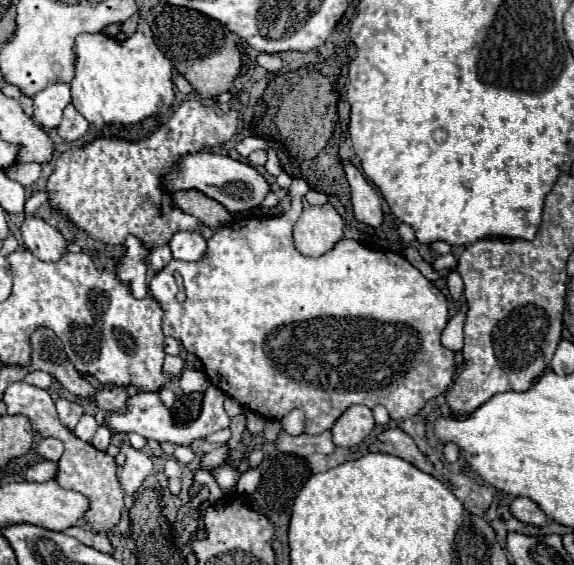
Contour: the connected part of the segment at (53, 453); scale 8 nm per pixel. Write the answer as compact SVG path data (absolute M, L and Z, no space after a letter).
M41 439L35 447L35 453L39 455L39 459L59 461L59 457L63 455L63 443L59 439Z

